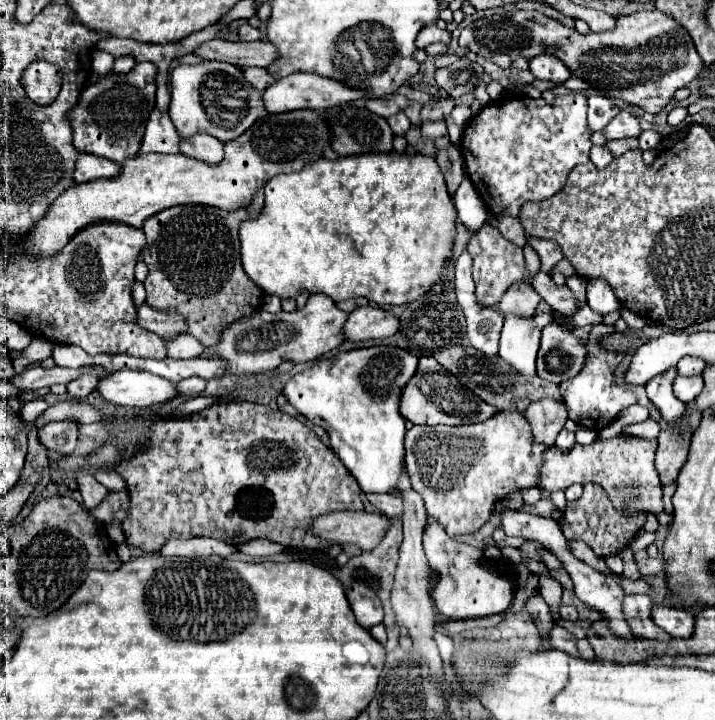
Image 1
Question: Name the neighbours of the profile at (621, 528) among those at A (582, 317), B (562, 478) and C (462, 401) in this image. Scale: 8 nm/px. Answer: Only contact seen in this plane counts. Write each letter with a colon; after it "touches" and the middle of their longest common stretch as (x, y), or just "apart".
A: apart
B: touches (606, 495)
C: apart

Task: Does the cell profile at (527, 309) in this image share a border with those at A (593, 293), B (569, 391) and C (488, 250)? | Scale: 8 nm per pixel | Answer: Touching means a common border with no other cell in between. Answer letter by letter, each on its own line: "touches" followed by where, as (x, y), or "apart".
A: apart
B: apart
C: touches (508, 288)

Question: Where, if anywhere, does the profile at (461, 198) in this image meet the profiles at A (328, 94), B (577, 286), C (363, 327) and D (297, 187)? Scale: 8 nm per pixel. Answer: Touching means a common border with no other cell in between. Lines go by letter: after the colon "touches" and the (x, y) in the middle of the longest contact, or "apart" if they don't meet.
A: apart
B: apart
C: apart
D: touches (454, 207)

